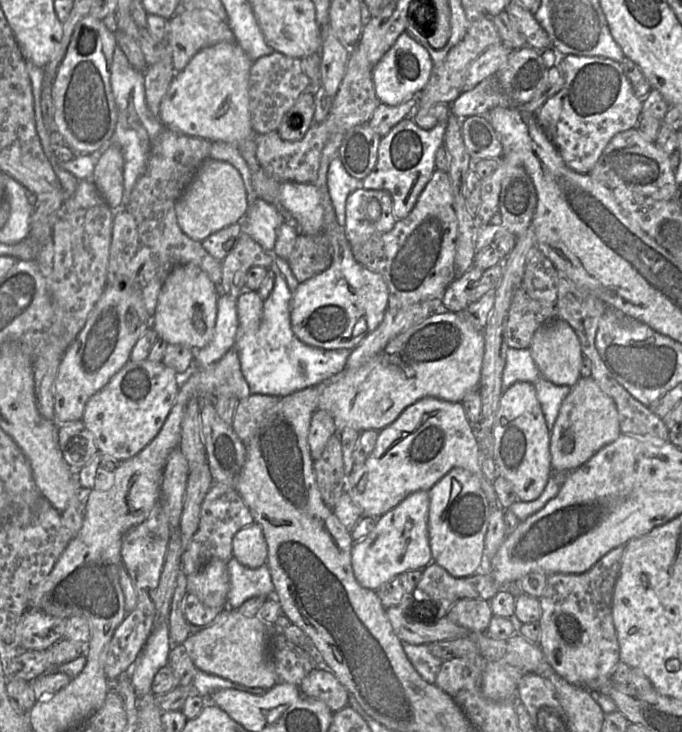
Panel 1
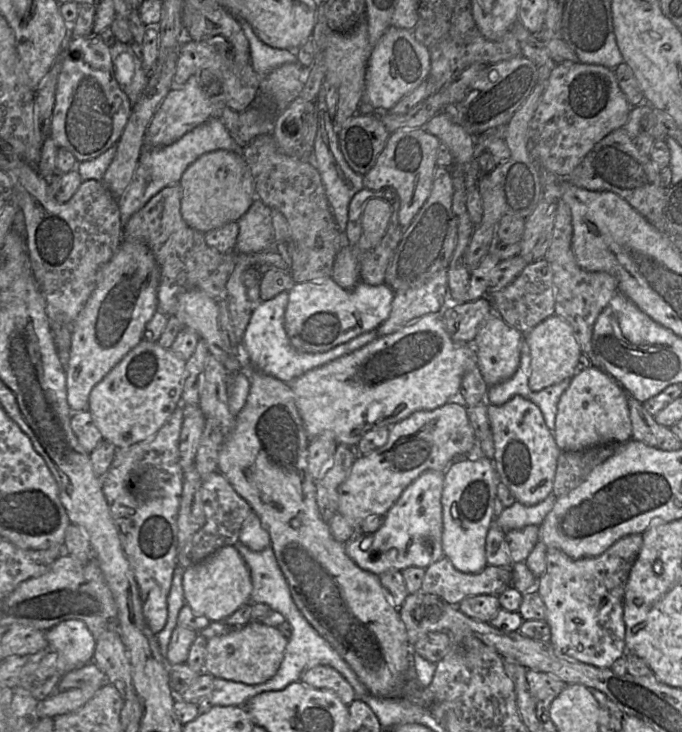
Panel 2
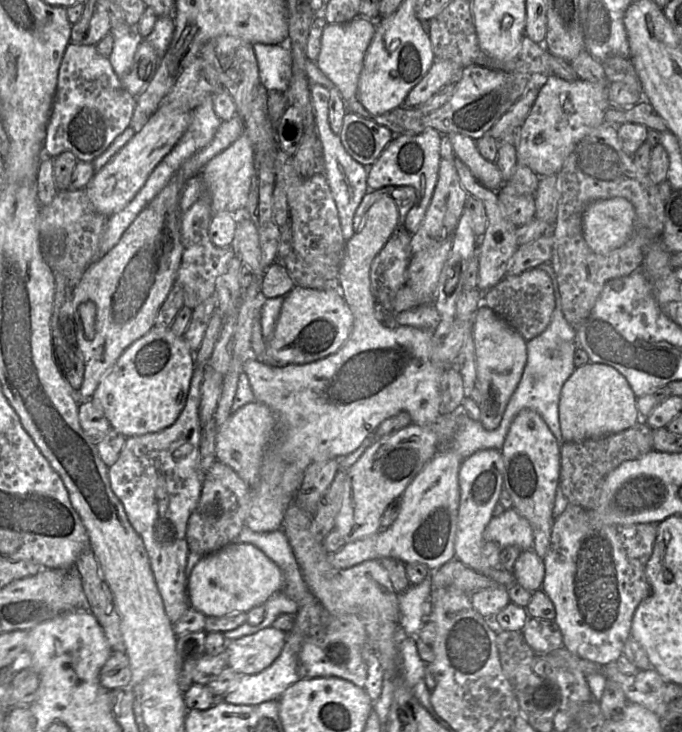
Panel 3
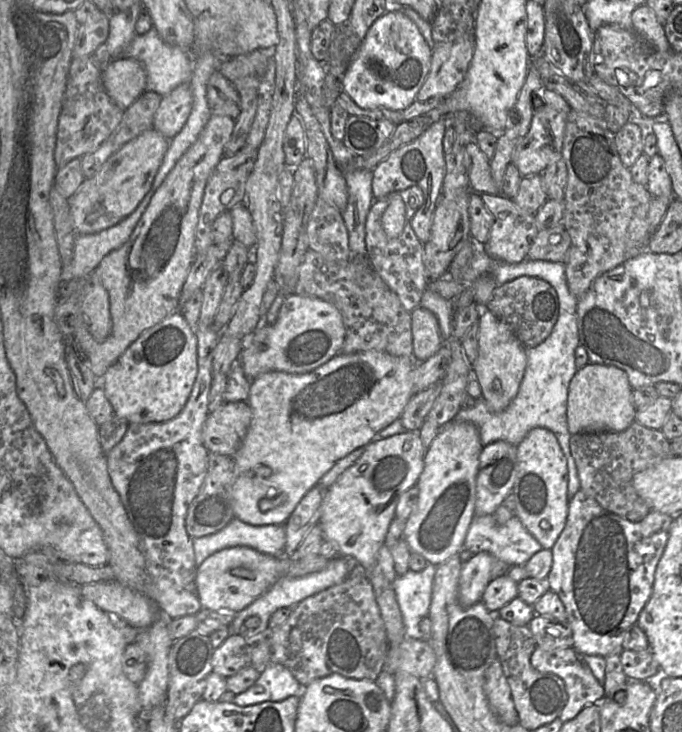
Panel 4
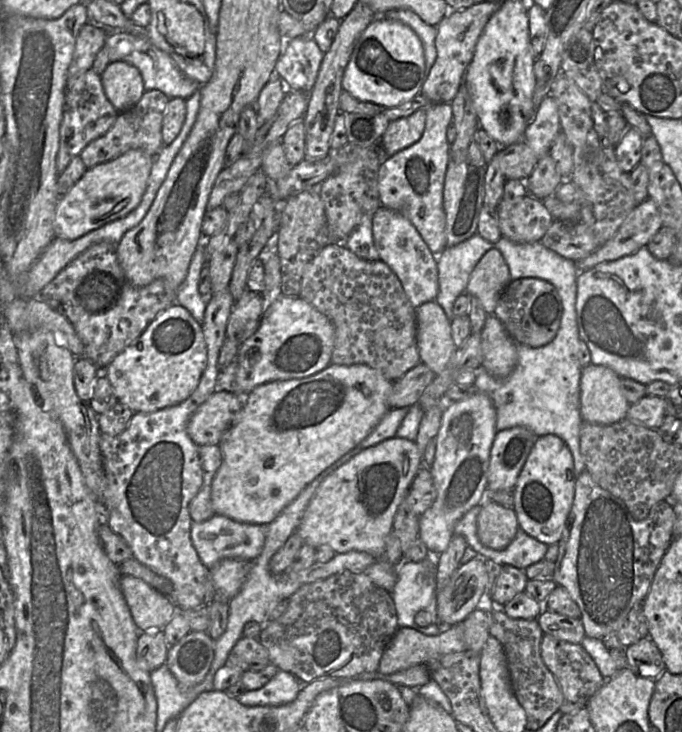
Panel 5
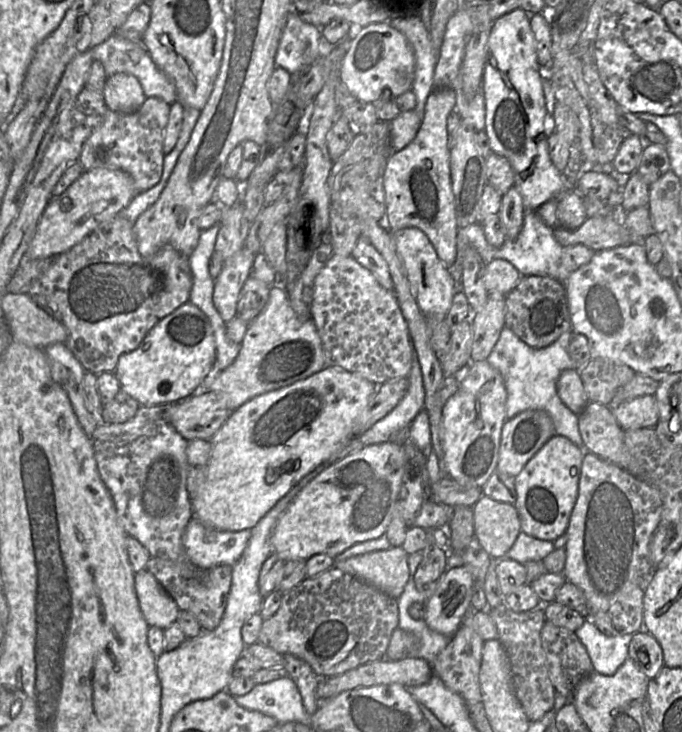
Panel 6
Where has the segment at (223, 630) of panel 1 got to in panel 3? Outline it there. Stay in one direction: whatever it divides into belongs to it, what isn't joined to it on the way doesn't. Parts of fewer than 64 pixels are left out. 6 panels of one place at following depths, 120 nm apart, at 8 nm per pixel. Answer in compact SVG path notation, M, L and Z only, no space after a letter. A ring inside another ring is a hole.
M266 627L253 634L229 640L225 645L228 667L240 675L261 672L279 656L285 636L285 632Z

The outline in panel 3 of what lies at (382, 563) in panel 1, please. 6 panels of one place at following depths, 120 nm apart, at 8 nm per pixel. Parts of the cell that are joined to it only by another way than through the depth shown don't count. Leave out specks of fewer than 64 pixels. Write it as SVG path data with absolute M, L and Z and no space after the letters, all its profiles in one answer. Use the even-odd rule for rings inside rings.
M440 450L401 495L400 511L393 524L371 536L346 543L336 552L329 553L328 560L331 565L343 569L366 560L391 557L405 564L423 564L430 571L454 559L460 502L458 474L462 461L457 452Z

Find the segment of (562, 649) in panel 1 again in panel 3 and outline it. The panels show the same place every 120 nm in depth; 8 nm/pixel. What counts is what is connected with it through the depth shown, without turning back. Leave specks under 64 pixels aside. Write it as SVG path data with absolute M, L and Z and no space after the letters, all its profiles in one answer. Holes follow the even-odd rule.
M570 503L555 519L549 548L543 558L545 575L541 589L555 607L554 621L561 630L563 647L569 652L600 666L613 664L622 655L635 610L651 593L645 568L652 555L656 535L657 524L608 525L597 520L593 512Z

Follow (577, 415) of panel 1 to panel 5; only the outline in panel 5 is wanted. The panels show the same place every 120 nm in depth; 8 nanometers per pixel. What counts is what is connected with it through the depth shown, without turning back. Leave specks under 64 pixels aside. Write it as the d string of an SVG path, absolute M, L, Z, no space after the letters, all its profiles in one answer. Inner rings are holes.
M589 365L582 368L580 379L580 414L583 422L609 425L624 420L630 403L621 391L621 377L611 368L603 365Z

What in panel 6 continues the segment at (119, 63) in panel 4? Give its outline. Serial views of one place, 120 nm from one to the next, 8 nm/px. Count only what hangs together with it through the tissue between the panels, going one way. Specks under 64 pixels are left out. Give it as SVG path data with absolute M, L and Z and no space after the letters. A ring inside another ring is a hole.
M124 72L107 77L103 95L108 109L120 113L136 111L146 99L138 79Z

